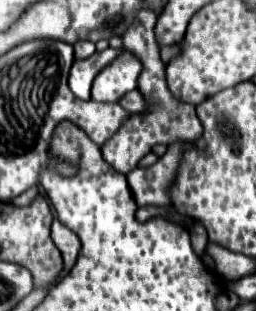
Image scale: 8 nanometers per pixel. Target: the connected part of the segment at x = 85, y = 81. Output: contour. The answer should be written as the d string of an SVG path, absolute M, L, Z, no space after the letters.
M106 48L102 52L94 52L94 56L86 60L74 60L70 78L68 78L68 86L72 94L80 100L90 100L90 88L94 78L100 74L102 68L114 62L114 58L118 58L118 54L122 52L126 52L126 48Z

